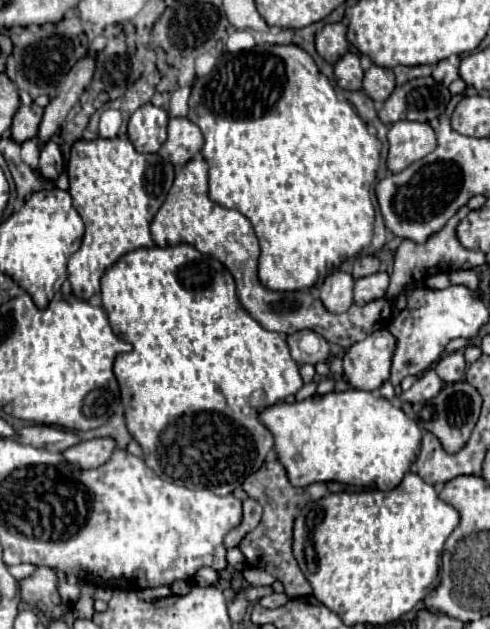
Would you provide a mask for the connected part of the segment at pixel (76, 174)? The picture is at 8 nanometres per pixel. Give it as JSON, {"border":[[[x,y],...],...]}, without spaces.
{"border":[[[96,138],[92,142],[78,140],[72,146],[70,162],[68,162],[68,178],[70,178],[70,196],[78,214],[86,224],[86,232],[82,238],[82,246],[72,254],[68,262],[68,280],[72,284],[72,292],[80,300],[90,300],[94,294],[100,292],[100,278],[108,268],[112,268],[124,254],[138,250],[138,248],[152,248],[152,234],[150,222],[164,204],[172,182],[174,182],[174,168],[170,162],[162,160],[158,154],[138,154],[130,140],[126,138]]]}

